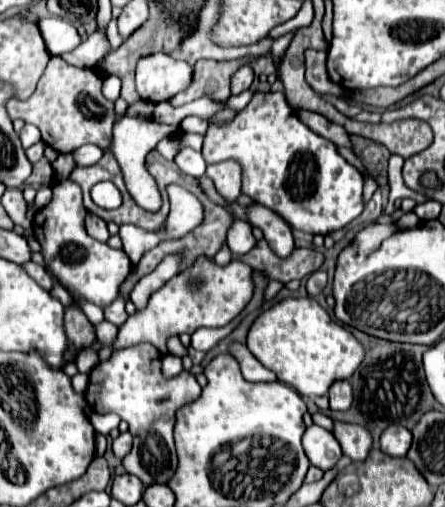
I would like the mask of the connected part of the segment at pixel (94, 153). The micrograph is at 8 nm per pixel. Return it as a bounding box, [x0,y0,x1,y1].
[72,144,104,166]

